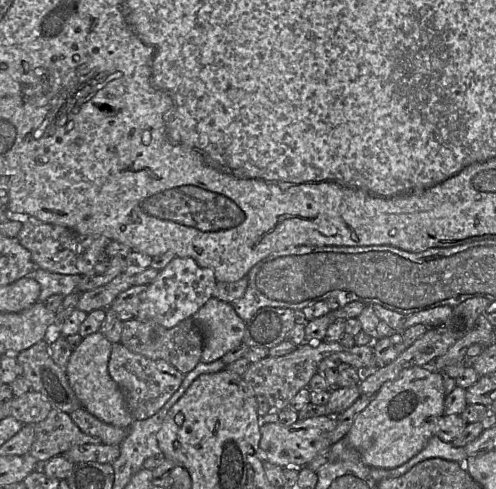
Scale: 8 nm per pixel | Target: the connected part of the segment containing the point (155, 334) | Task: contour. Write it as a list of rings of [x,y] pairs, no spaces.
[[[135,317],[123,322],[120,342],[134,353],[152,360],[165,360],[185,375],[201,361],[204,335],[193,317],[181,321],[172,328],[165,328],[151,320],[141,321]]]

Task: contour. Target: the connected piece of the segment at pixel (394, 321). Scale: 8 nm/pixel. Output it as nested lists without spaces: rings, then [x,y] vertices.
[[[366,305],[357,319],[361,323],[361,331],[375,340],[402,333],[405,330],[406,316],[381,305]]]

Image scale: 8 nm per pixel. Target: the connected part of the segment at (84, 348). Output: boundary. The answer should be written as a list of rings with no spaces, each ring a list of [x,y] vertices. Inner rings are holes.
[[[100,331],[90,334],[73,350],[65,373],[82,408],[105,423],[129,429],[134,418],[120,388],[108,373],[111,351],[112,343]]]

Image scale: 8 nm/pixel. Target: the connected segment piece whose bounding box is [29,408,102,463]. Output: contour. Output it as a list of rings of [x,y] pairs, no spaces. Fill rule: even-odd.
[[[52,408],[47,418],[34,424],[34,441],[29,454],[39,463],[63,455],[74,445],[102,444],[98,437],[84,433],[70,415]]]

